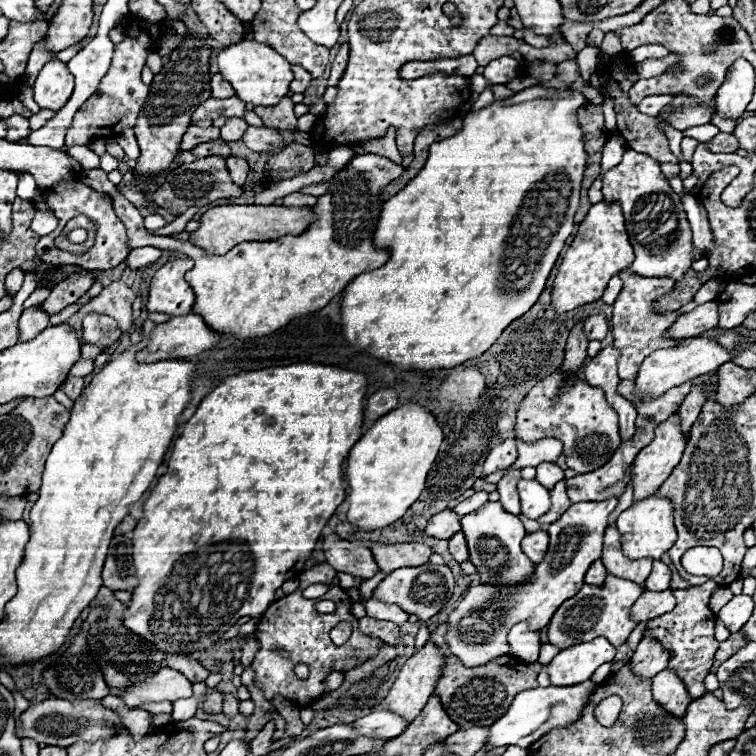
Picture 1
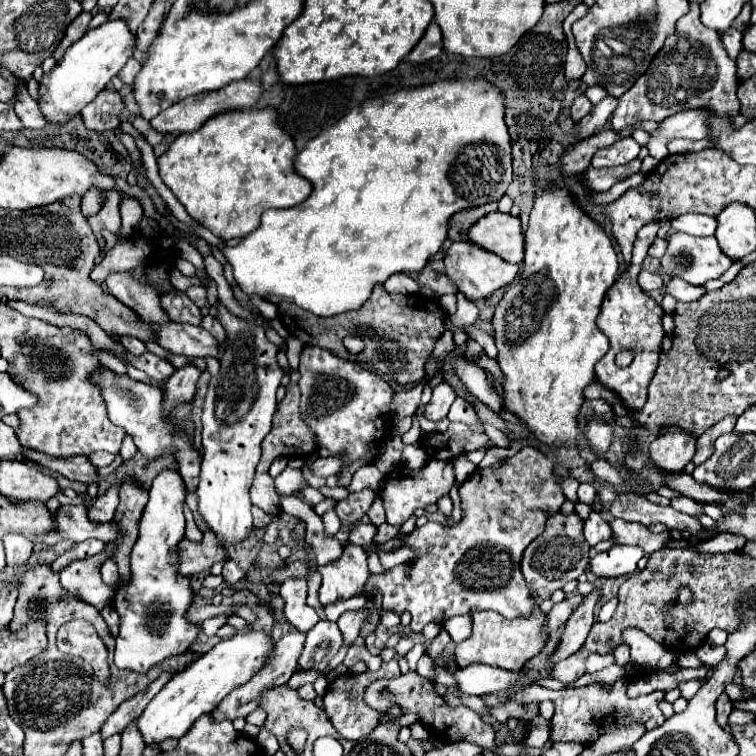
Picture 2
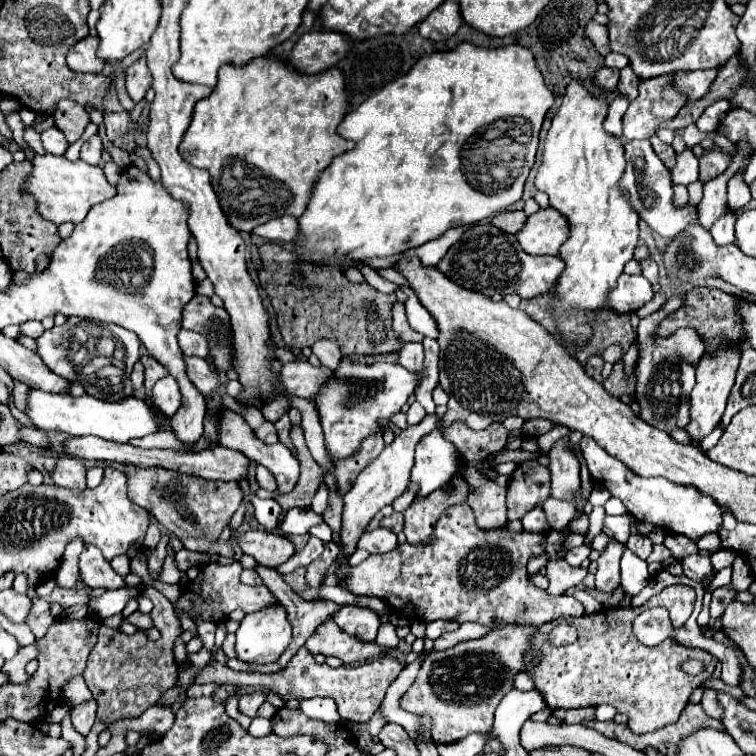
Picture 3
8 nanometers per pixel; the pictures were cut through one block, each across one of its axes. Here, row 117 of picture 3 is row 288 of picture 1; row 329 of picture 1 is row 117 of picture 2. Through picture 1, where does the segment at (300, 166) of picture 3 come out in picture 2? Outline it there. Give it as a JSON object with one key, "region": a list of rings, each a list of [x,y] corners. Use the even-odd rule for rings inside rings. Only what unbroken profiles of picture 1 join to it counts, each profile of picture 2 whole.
{"region":[[[252,108],[236,112],[220,112],[196,132],[180,134],[172,146],[158,158],[160,178],[184,204],[188,214],[212,230],[218,238],[244,238],[260,226],[260,216],[268,208],[292,208],[312,194],[312,182],[294,168],[294,138],[280,126],[276,108]]]}

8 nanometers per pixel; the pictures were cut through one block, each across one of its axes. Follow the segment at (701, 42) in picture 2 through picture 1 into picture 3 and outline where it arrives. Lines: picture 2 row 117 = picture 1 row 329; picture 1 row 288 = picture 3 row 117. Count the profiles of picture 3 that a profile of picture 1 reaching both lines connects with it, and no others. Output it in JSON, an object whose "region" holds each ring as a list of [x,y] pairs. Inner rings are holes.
{"region":[[[664,74],[640,82],[638,98],[630,102],[626,114],[622,116],[626,140],[652,138],[652,130],[678,114],[686,96],[674,88],[672,80],[674,74]]]}

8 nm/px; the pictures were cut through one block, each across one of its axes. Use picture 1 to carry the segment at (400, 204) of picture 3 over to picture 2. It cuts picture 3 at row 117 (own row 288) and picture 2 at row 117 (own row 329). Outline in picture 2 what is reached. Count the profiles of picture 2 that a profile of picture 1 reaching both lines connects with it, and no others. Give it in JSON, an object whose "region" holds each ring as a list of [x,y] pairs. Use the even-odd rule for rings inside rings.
{"region":[[[470,78],[438,80],[432,86],[402,88],[398,92],[394,92],[394,94],[384,96],[384,98],[370,98],[368,104],[352,108],[334,126],[326,128],[316,138],[312,138],[306,144],[306,148],[296,156],[296,166],[294,168],[296,168],[296,172],[300,176],[304,176],[304,178],[308,178],[312,182],[312,186],[314,186],[312,194],[300,206],[294,206],[294,208],[288,208],[288,210],[266,210],[262,214],[262,224],[254,232],[250,232],[238,246],[234,247],[222,246],[220,238],[199,225],[187,214],[183,205],[160,178],[153,147],[145,139],[136,138],[135,143],[141,151],[147,179],[164,199],[174,217],[190,226],[209,245],[214,244],[222,251],[224,256],[228,258],[228,262],[232,264],[232,268],[234,268],[234,278],[236,278],[238,286],[248,296],[258,294],[260,298],[264,298],[264,300],[275,305],[284,301],[294,302],[300,308],[304,308],[304,310],[308,310],[308,312],[312,312],[316,316],[336,316],[336,314],[342,314],[342,312],[358,310],[368,300],[368,296],[372,292],[372,286],[376,282],[384,282],[390,274],[394,274],[394,272],[420,272],[426,266],[426,262],[440,250],[444,240],[448,238],[450,218],[456,212],[460,212],[464,208],[488,204],[488,202],[498,202],[506,194],[506,188],[512,182],[512,144],[510,144],[510,132],[508,132],[508,126],[506,126],[506,120],[504,120],[504,110],[506,110],[504,92],[500,92],[500,88],[496,88],[494,84],[488,84],[488,80],[480,80],[480,78],[472,78],[472,80]]]}

